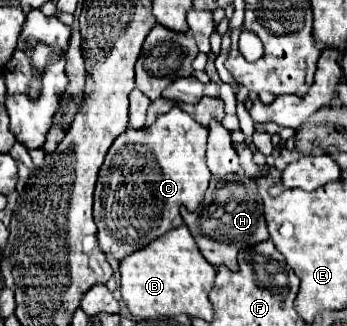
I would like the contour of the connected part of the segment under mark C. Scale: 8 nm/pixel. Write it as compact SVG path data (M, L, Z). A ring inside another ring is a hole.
M173 106L167 114L157 116L157 120L143 130L127 130L125 134L121 134L107 152L95 186L93 218L99 230L99 248L121 262L125 256L145 248L165 232L183 226L179 208L185 206L193 212L203 202L211 180L211 172L205 164L205 150L207 130L179 106Z

